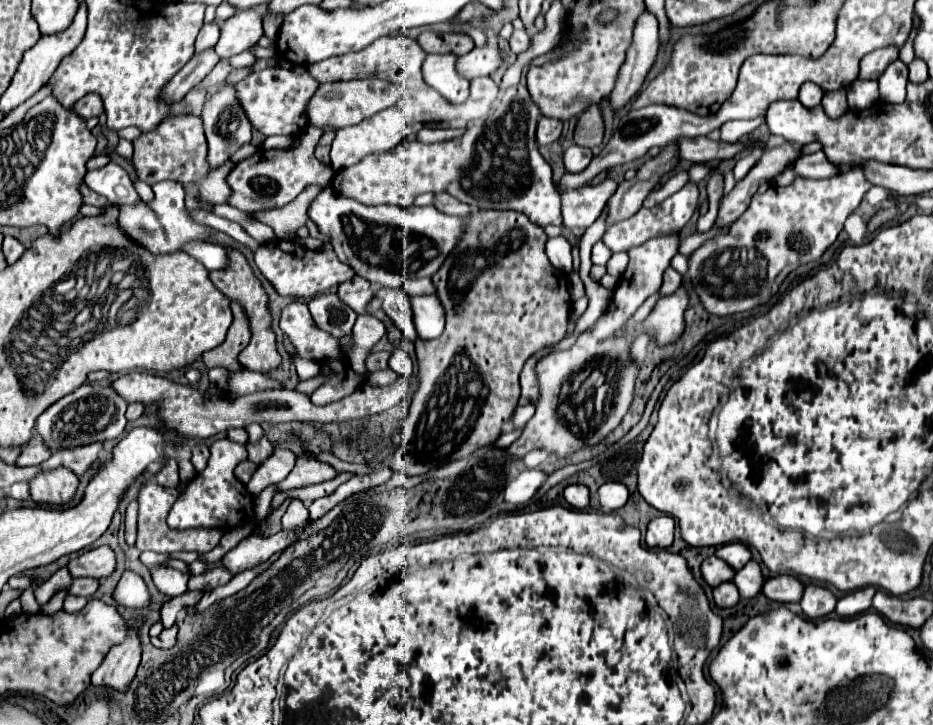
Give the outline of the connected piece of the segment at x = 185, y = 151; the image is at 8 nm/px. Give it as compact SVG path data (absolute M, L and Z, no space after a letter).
M172 116L164 120L154 132L142 134L134 142L134 168L140 180L146 184L156 184L162 180L174 180L180 184L196 184L210 172L206 160L208 146L204 136L204 126L198 116Z

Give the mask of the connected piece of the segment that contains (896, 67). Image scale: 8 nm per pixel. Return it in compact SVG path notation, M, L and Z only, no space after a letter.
M902 60L892 62L886 72L878 78L880 98L884 102L898 104L906 98L906 82L908 82L908 66Z

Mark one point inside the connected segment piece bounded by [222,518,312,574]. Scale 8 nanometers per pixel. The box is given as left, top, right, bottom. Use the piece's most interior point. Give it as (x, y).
(251, 551)

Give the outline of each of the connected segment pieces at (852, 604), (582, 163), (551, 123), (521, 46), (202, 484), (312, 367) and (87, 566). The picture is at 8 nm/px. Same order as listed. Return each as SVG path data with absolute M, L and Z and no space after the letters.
M872 586L846 594L844 598L838 600L836 614L838 616L856 616L862 612L868 612L872 608L872 596L874 594L876 594L876 588L872 588Z
M572 144L566 152L564 152L564 164L568 172L582 172L592 160L592 150L590 148L582 148Z
M542 116L540 122L538 122L538 132L536 132L536 138L538 138L538 144L550 144L550 142L556 142L562 134L562 120L556 120L556 118L546 118Z
M514 30L514 32L512 32L512 36L510 36L510 48L512 48L516 54L524 52L524 50L528 48L528 44L530 44L530 36L528 36L524 30Z
M220 438L210 446L210 460L204 472L200 472L186 488L184 494L176 500L168 514L168 526L172 530L190 530L190 528L218 528L234 530L248 524L254 518L254 498L246 486L234 476L236 464L246 460L244 444L236 444L228 438Z
M294 356L294 364L296 364L300 380L308 380L308 378L314 378L314 376L320 374L320 364L314 362L314 360L306 360L306 358L300 358L300 356Z
M100 546L94 550L88 550L84 554L80 554L78 558L70 560L66 564L68 572L76 578L76 576L90 576L90 578L104 578L110 576L114 572L114 552L108 546Z

